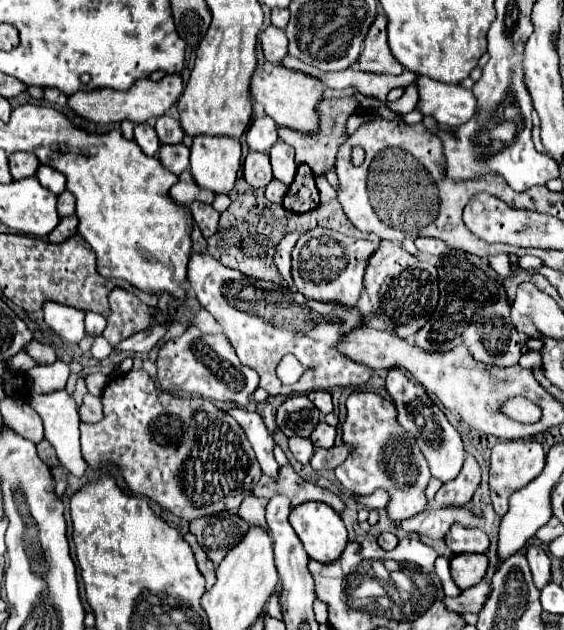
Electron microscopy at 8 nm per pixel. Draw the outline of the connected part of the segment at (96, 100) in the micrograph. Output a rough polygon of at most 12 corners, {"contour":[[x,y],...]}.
{"contour":[[180,74],[100,88],[68,98],[98,126],[142,124],[166,114],[182,94]]}

